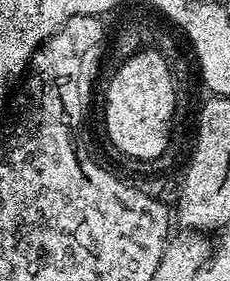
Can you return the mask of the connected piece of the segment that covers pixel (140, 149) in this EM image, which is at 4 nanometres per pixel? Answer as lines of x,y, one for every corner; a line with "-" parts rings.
141,48
114,72
106,86
106,134
111,144
130,158
151,160
167,153
176,93
164,58
154,49

